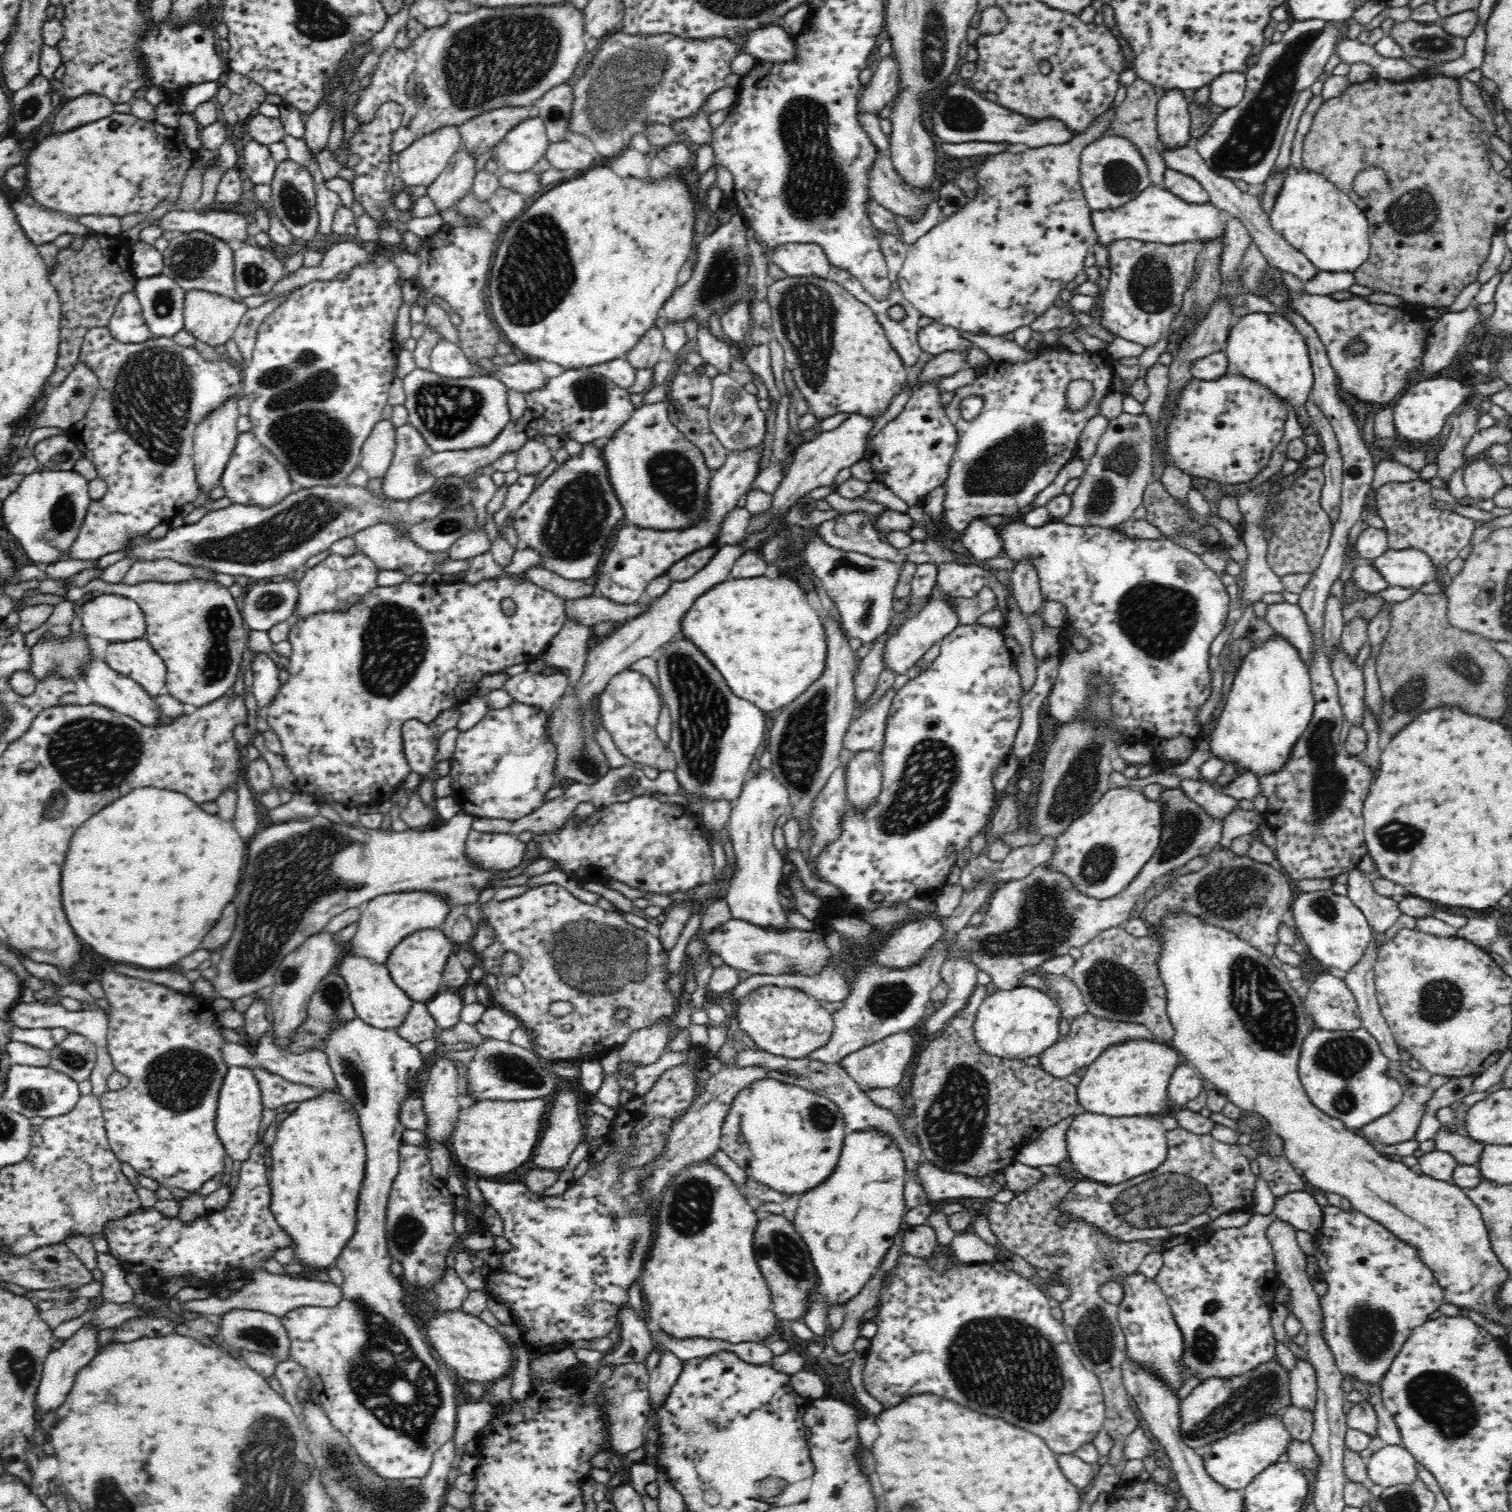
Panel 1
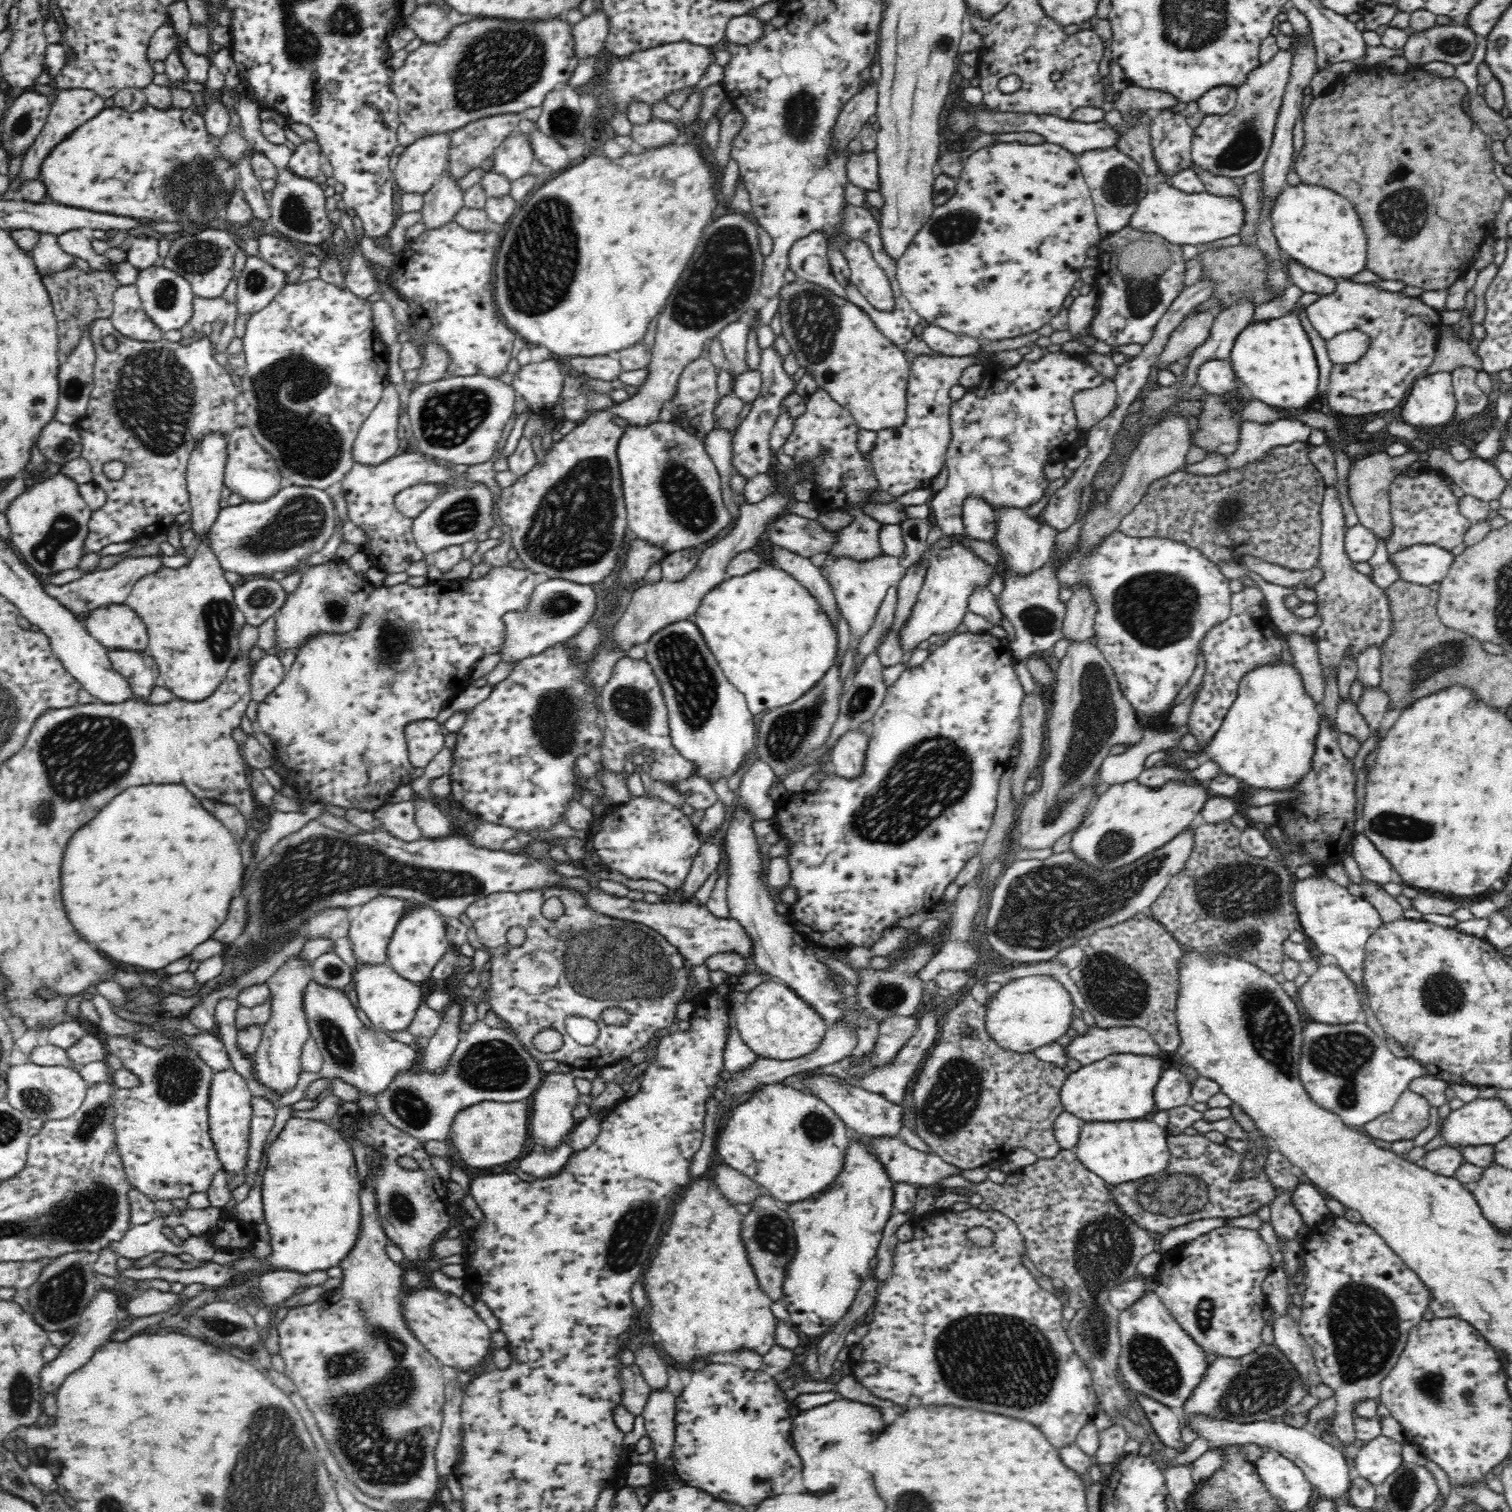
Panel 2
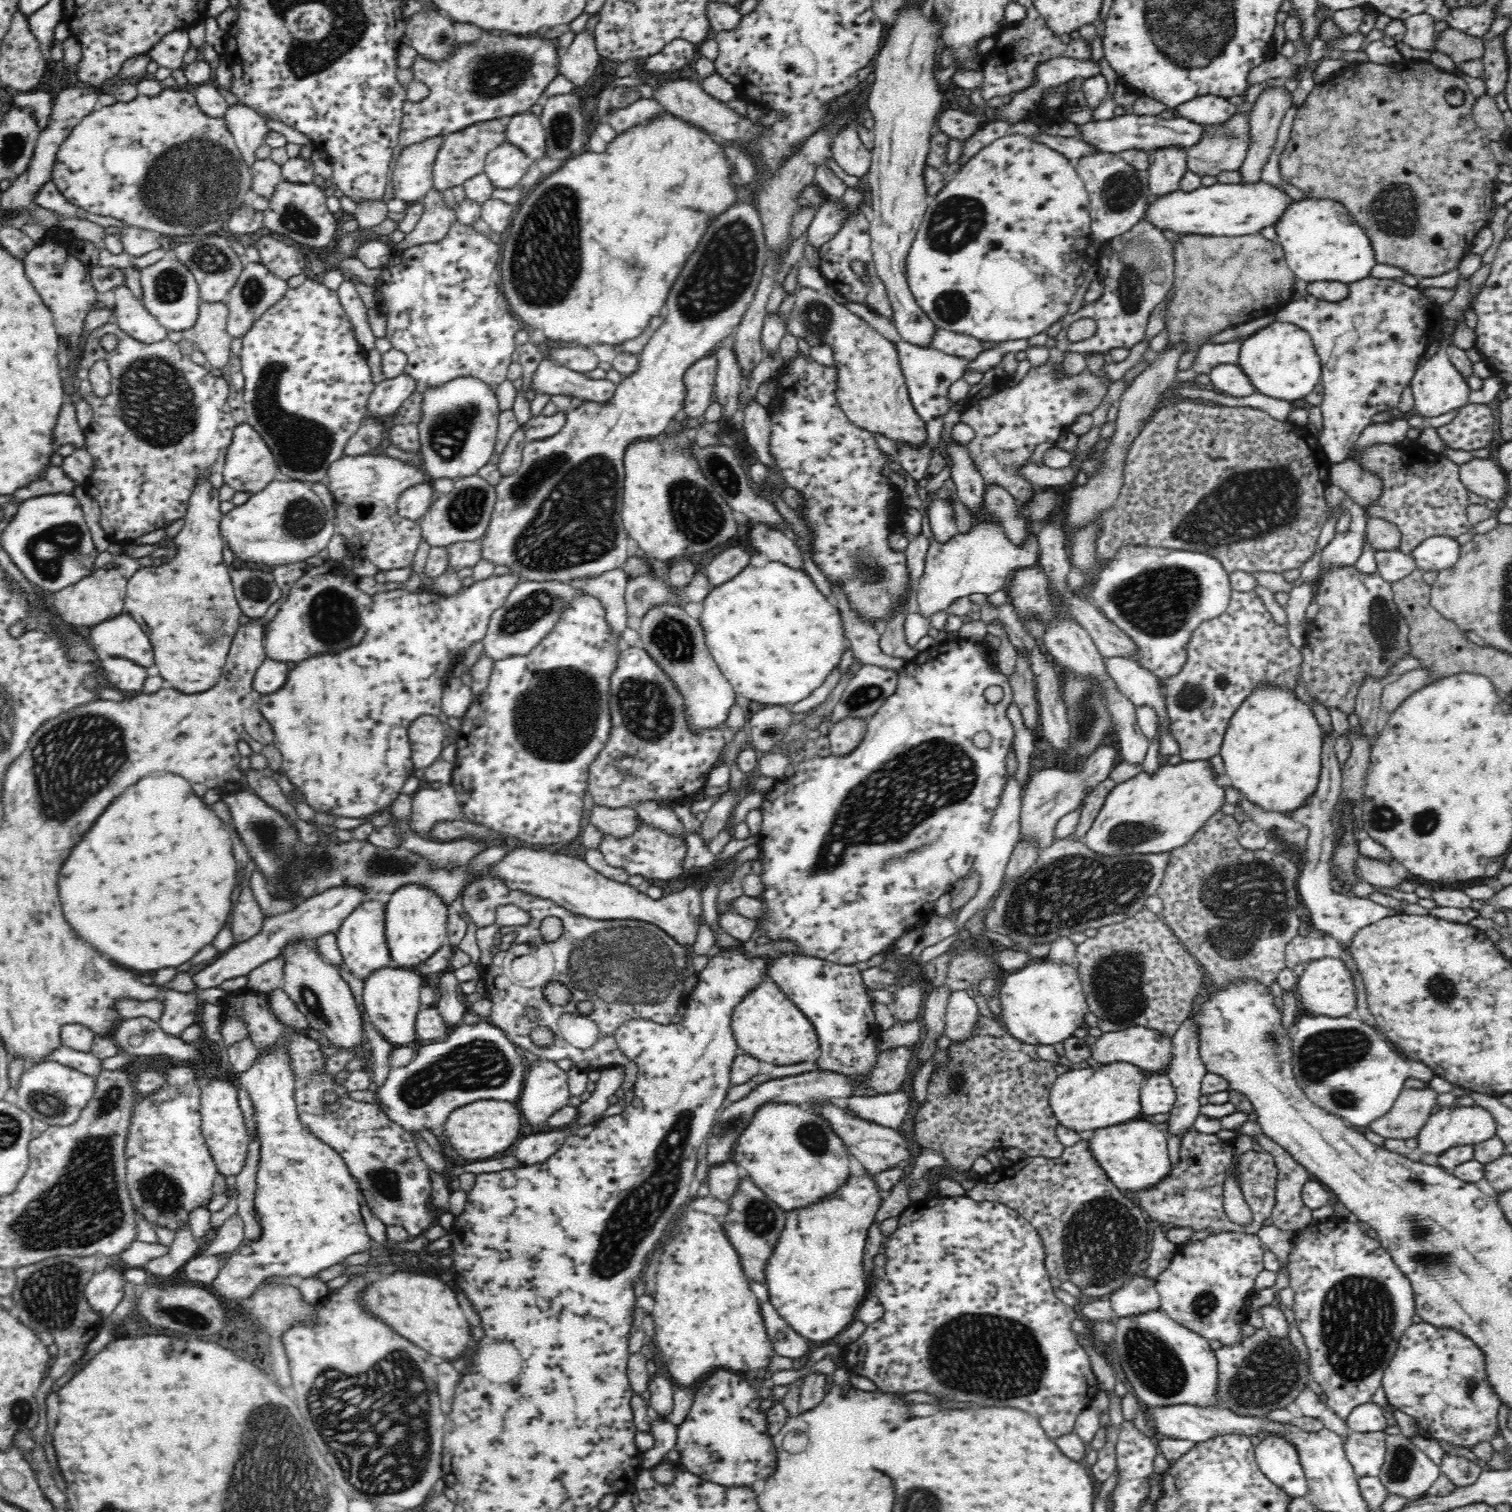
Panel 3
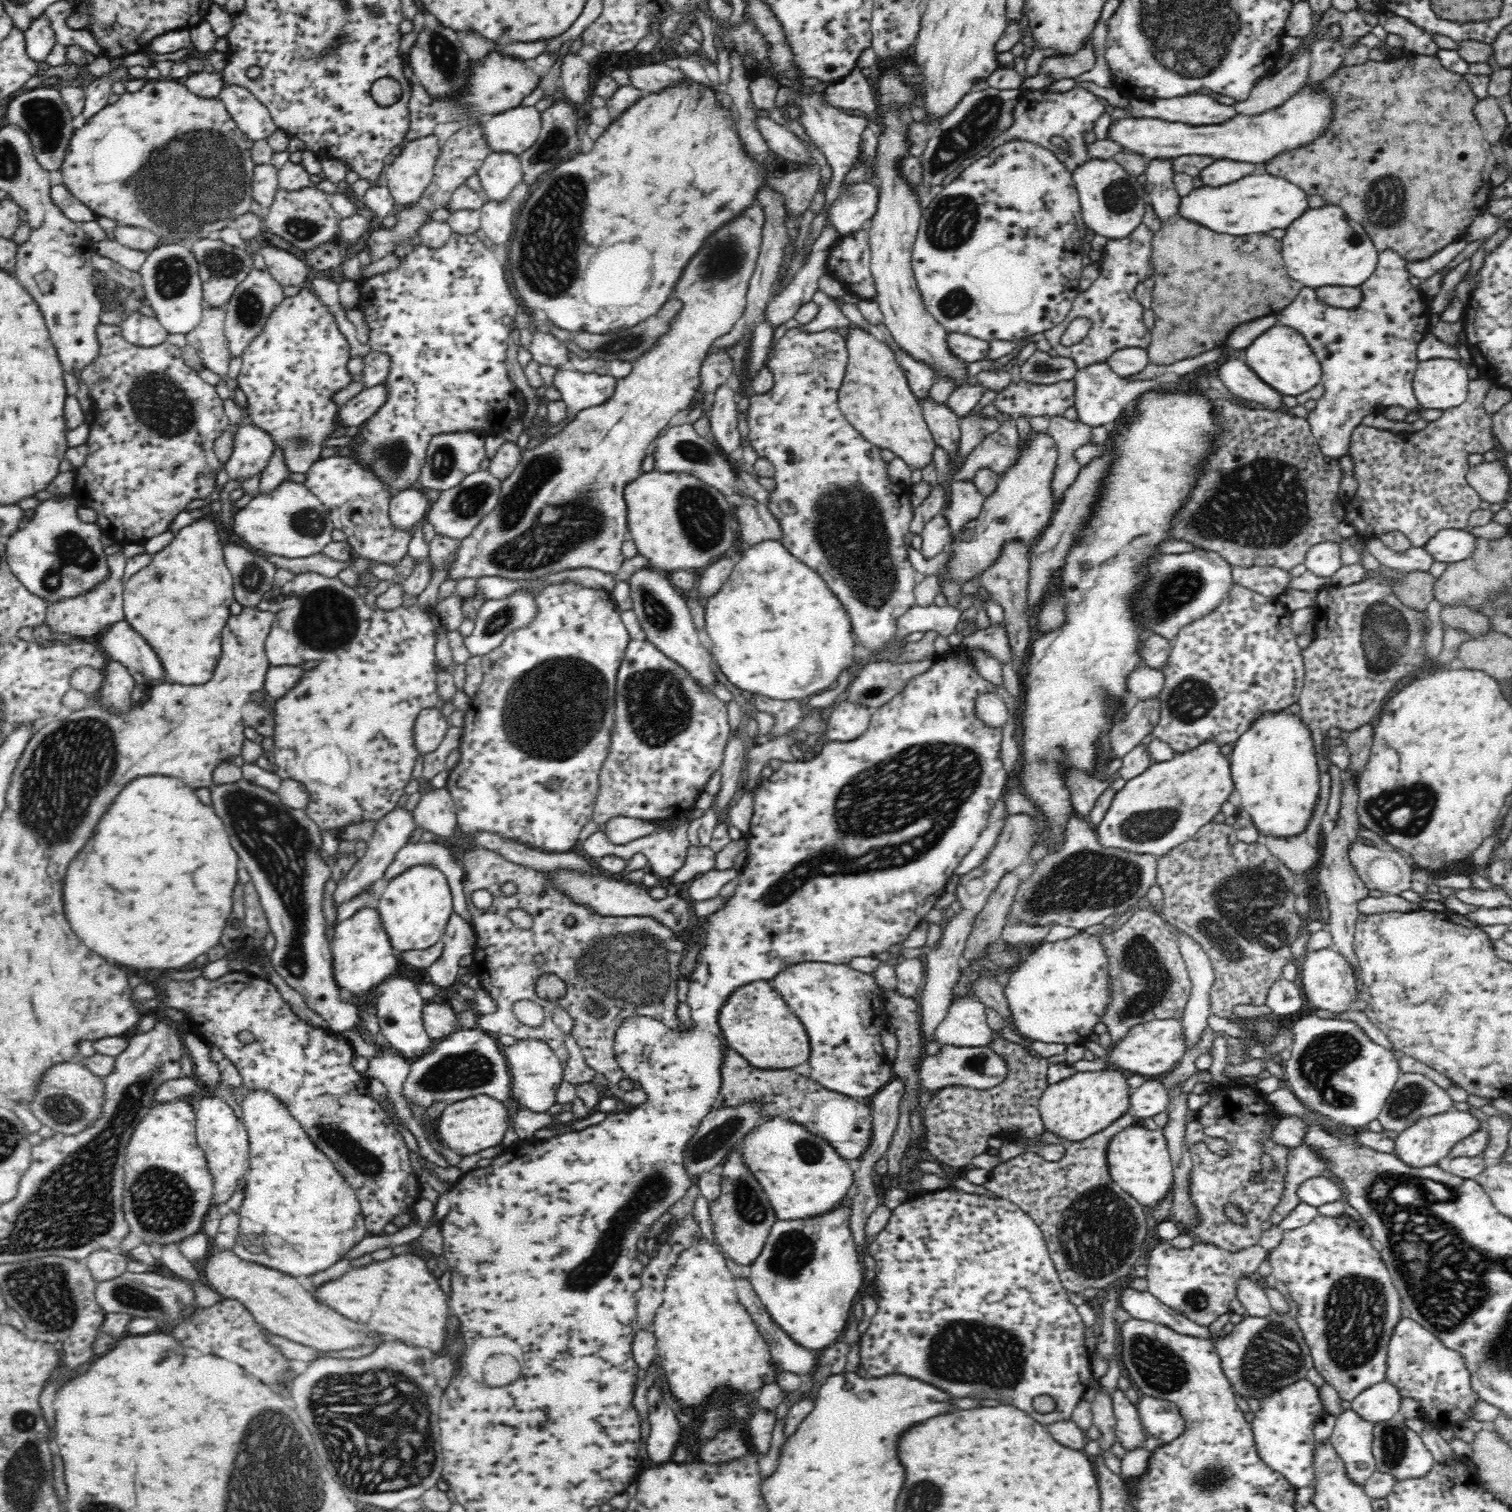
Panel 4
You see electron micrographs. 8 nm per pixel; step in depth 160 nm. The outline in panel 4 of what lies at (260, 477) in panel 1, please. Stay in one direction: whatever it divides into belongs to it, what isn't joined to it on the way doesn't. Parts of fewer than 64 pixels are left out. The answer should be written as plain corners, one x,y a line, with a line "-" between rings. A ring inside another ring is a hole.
240,424
234,428
233,451
224,464
223,477
247,480
258,475
266,466
274,447
270,433
259,425

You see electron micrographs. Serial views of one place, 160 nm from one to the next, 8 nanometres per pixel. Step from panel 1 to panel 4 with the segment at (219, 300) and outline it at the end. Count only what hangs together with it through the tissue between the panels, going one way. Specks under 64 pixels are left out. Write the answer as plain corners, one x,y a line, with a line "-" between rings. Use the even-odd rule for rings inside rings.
204,307
201,323
186,335
188,344
197,350
204,369
211,370
219,376
229,372
229,365
233,358
229,351
229,342
225,335
224,326
225,312
222,308

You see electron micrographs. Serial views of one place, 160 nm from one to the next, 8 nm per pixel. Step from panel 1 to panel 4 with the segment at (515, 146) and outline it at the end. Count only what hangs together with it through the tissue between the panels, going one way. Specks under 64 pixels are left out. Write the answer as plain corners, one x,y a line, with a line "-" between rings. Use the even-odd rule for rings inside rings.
491,152
476,171
480,179
480,196
484,202
506,201
514,186
522,182
522,167
513,154

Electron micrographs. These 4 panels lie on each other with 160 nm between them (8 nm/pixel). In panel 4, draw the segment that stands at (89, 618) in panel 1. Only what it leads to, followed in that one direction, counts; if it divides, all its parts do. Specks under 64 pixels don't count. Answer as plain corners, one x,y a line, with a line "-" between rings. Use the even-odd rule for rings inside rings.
126,620
115,622
102,634
100,648
108,659
120,663
131,674
141,674
148,682
166,680
166,672
162,672
164,666
156,652
136,634

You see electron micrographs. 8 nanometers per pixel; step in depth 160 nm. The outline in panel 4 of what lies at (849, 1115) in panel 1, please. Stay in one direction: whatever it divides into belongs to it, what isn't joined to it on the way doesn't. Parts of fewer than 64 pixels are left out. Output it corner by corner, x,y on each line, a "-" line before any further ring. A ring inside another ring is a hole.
944,1044
938,1056
925,1055
920,1070
920,1085
924,1092
950,1086
988,1090
1002,1084
1005,1078
1008,1078
1008,1061
989,1046
969,1047

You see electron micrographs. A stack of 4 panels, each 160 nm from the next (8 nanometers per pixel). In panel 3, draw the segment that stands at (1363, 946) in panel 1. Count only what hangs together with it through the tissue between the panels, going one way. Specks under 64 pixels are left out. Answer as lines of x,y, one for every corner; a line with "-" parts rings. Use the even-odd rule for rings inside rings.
1336,739
1323,740
1323,759
1320,783
1317,786
1313,798
1309,803
1298,811
1291,812
1290,817
1296,822
1303,823
1309,829
1309,836
1307,839
1306,852
1303,855
1305,862
1302,864
1300,876
1298,878
1297,887
1300,898
1300,903
1309,911
1309,917
1314,926
1317,928
1317,933
1328,934
1332,938
1336,938
1342,946
1340,952
1340,959
1344,960
1348,968
1352,970
1352,976
1356,978
1356,1009
1358,1012
1359,1020
1366,1025
1373,1028
1386,1041
1386,1045
1397,1054
1403,1054
1402,1050
1398,1050
1393,1042
1384,1038
1378,1024
1374,1022
1372,1014
1368,1012
1366,1004
1366,994
1364,994
1364,984
1362,978
1357,970
1355,961
1349,952
1349,944
1351,943
1351,936
1364,925
1382,920
1387,916
1392,916
1396,912
1394,908
1384,906
1370,900
1368,897
1347,897
1343,893
1336,894
1332,888
1331,882
1331,856
1334,850
1334,840
1336,828
1336,804
1340,800
1342,771
1340,770
1340,762
1337,760
1336,751
1334,746

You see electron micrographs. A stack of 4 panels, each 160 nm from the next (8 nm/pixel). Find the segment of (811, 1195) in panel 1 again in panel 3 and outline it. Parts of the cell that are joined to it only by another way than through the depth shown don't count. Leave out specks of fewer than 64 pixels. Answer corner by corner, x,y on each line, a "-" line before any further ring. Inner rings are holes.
850,1176
849,1180
834,1195
808,1208
788,1212
784,1232
776,1239
776,1246
764,1265
763,1282
768,1288
768,1300
785,1321
800,1336
812,1342
826,1342
848,1328
856,1316
859,1304
869,1293
867,1272
864,1271
864,1244
867,1228
876,1218
882,1191
873,1178

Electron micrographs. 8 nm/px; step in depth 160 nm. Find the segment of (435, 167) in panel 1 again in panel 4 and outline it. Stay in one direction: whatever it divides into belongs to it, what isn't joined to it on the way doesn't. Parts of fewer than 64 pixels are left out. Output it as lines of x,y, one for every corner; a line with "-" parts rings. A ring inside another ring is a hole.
434,134
423,136
416,140
408,140
408,144
404,146
398,156
395,156
392,164
390,163
390,166
384,167
386,186
389,188
393,202
397,207
411,205
423,195
426,187
433,179
440,150
438,138

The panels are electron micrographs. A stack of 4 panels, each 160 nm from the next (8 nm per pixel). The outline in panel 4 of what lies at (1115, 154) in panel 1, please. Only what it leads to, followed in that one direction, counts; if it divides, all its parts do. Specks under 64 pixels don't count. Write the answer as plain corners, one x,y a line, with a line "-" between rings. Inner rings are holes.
1092,159
1076,168
1071,177
1076,187
1083,222
1096,235
1107,239
1126,238
1143,224
1142,219
1146,214
1146,208
1141,205
1142,198
1146,195
1144,187
1136,176
1128,174
1113,159

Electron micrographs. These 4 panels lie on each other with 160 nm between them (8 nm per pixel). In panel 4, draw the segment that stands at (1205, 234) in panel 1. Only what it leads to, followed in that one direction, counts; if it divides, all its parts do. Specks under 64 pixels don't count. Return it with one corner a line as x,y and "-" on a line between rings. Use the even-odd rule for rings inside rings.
1261,172
1218,187
1196,188
1188,196
1181,197
1178,212
1180,216
1208,226
1214,232
1246,236
1274,229
1288,229
1308,210
1310,196
1303,188
1285,178

